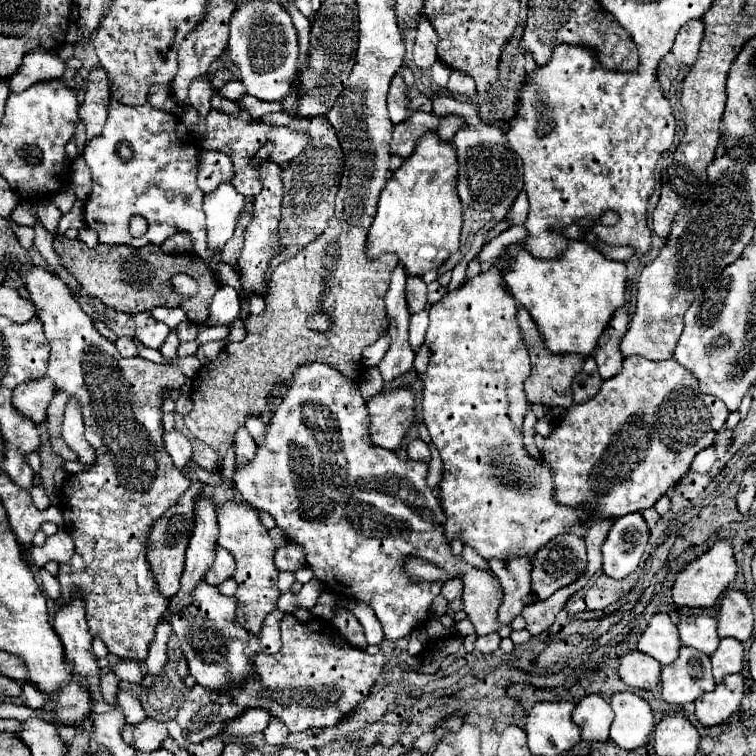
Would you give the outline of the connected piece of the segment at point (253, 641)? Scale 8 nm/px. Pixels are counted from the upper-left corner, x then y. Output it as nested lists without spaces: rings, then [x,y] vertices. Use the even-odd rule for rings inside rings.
[[[201,581],[193,593],[193,601],[183,611],[171,615],[171,625],[175,635],[181,641],[183,655],[189,661],[189,673],[195,681],[209,689],[221,689],[223,683],[241,683],[251,675],[253,655],[255,653],[271,653],[271,647],[281,647],[279,639],[279,617],[285,613],[275,609],[263,623],[259,635],[247,633],[243,627],[235,623],[235,597],[225,597],[217,591],[217,587]]]

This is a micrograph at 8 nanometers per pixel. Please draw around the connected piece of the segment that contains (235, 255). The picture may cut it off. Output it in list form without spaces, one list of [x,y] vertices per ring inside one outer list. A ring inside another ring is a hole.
[[[247,201],[245,207],[243,207],[243,213],[239,215],[239,221],[237,221],[237,227],[235,227],[235,233],[233,237],[225,243],[223,247],[223,263],[231,265],[235,271],[237,271],[237,259],[239,259],[239,253],[243,249],[243,237],[245,237],[245,229],[251,221],[251,211],[253,211],[253,201]]]

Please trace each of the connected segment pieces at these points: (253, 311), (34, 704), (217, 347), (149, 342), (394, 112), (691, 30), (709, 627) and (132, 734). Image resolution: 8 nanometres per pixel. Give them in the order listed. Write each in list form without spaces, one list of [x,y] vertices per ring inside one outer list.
[[[249,295],[245,297],[247,299],[247,305],[249,305],[249,315],[261,315],[265,311],[265,301],[263,301],[263,295]]]
[[[25,683],[23,685],[23,699],[25,699],[25,705],[31,707],[31,709],[41,709],[47,701],[49,701],[49,695],[41,693],[33,683]]]
[[[209,341],[199,346],[199,351],[197,351],[197,357],[199,361],[202,361],[203,365],[215,360],[219,353],[224,349],[224,341]]]
[[[149,319],[143,327],[137,327],[135,329],[135,337],[145,345],[145,347],[151,347],[151,349],[159,349],[165,341],[165,337],[169,335],[169,327],[157,319]]]
[[[397,73],[391,81],[391,89],[387,95],[387,107],[389,107],[389,117],[391,123],[397,125],[399,121],[405,121],[413,111],[433,111],[431,109],[431,99],[417,89],[411,89],[407,93],[407,85],[403,85],[403,77]]]
[[[701,19],[689,21],[675,37],[673,55],[677,57],[677,61],[685,65],[693,65],[697,59],[701,39],[703,39],[703,21]]]
[[[711,615],[681,617],[677,627],[679,627],[681,643],[687,647],[695,647],[695,649],[711,655],[719,645],[717,619],[713,619]]]
[[[145,719],[137,725],[131,725],[131,723],[125,723],[123,729],[121,729],[121,737],[125,739],[125,743],[129,743],[131,747],[139,749],[139,751],[145,751],[145,753],[151,753],[155,749],[159,749],[159,745],[163,743],[163,739],[167,737],[167,727],[165,723],[161,721],[155,721],[155,719]]]

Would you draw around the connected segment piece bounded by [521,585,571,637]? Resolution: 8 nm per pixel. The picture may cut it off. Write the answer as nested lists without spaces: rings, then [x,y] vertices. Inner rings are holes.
[[[571,585],[555,591],[547,601],[535,601],[533,605],[527,605],[521,613],[527,621],[527,631],[533,637],[547,631],[553,625],[555,615],[565,607],[569,597],[571,597]]]

